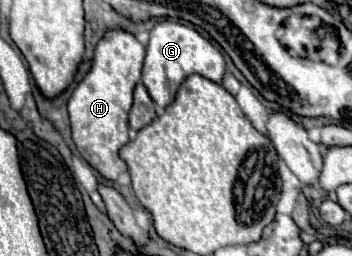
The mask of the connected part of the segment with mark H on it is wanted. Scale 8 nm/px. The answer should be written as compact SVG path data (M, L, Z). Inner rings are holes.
M110 30L98 42L92 68L84 76L84 80L74 88L68 100L68 114L72 126L72 140L80 152L80 156L102 174L102 178L116 182L118 176L126 170L126 164L120 160L118 150L130 142L128 138L128 112L132 108L134 86L140 82L142 66L144 66L144 46L136 40L136 36Z

